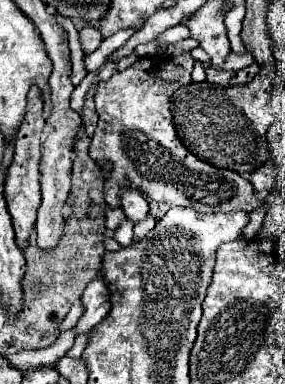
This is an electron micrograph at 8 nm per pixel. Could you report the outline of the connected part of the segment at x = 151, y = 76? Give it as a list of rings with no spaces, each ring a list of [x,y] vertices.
[[[181,52],[175,58],[143,56],[127,70],[115,72],[107,82],[97,84],[95,106],[99,124],[91,138],[89,156],[99,166],[105,166],[105,162],[111,164],[111,172],[105,180],[105,200],[109,208],[119,208],[123,186],[135,188],[145,196],[149,214],[155,220],[161,220],[173,206],[189,206],[199,212],[243,210],[247,214],[263,206],[247,176],[205,164],[189,148],[183,148],[179,136],[175,136],[171,100],[177,88],[193,82],[193,66],[195,60],[191,52]]]

